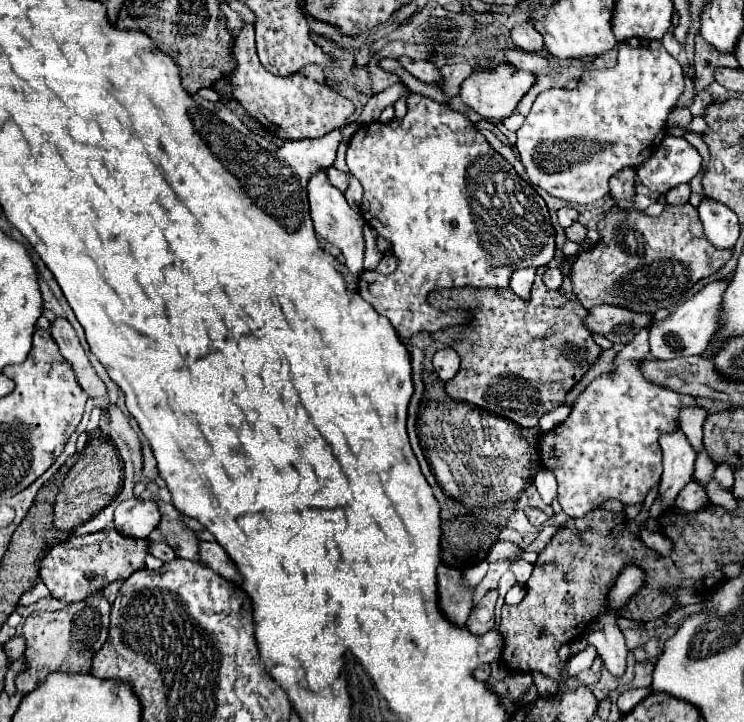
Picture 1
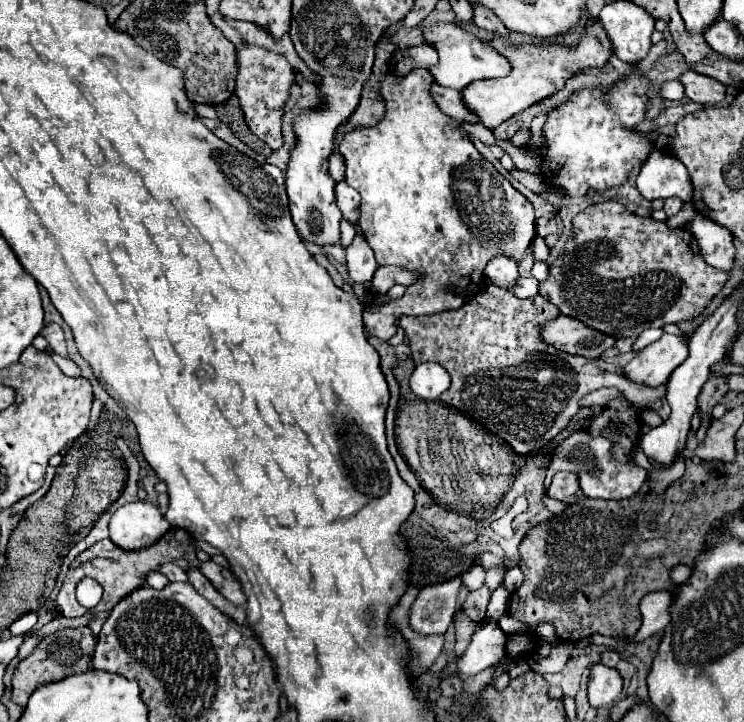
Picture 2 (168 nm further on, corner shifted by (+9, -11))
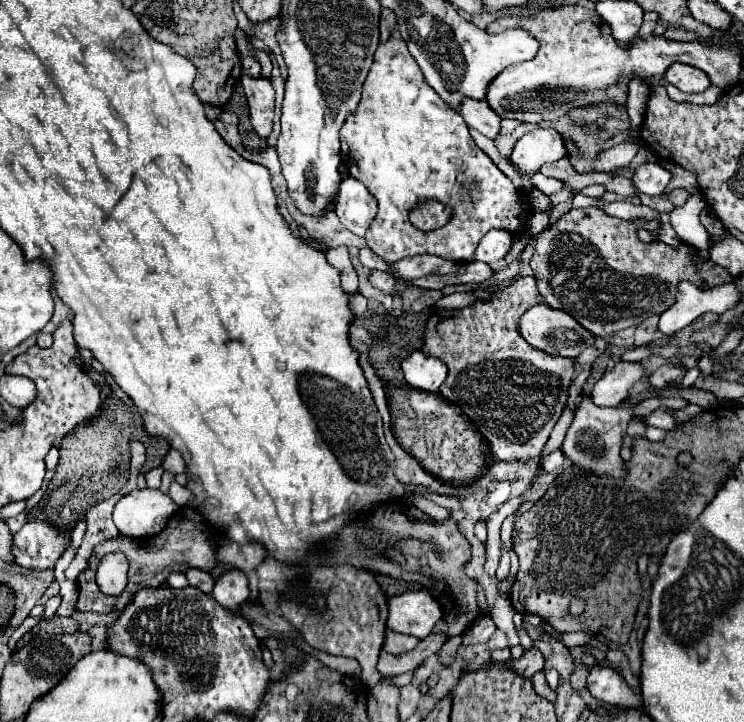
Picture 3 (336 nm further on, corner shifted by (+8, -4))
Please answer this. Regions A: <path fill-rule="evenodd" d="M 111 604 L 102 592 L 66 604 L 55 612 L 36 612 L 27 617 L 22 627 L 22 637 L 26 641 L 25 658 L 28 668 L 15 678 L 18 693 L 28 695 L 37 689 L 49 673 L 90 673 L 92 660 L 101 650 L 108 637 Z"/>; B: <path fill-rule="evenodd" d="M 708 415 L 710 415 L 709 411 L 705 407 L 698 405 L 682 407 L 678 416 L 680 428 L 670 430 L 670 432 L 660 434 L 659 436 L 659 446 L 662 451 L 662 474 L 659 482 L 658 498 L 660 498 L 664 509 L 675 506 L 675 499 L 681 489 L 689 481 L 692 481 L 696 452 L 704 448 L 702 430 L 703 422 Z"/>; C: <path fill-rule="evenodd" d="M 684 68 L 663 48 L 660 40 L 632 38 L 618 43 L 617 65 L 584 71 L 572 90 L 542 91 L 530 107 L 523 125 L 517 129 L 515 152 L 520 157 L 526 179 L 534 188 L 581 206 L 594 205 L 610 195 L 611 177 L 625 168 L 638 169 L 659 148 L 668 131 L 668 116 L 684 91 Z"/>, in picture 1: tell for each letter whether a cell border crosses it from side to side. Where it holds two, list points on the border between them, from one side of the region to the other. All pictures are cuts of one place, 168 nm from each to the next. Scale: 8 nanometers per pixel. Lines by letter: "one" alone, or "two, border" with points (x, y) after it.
A: one
B: two, border (680, 427), (687, 440), (695, 452)
C: one

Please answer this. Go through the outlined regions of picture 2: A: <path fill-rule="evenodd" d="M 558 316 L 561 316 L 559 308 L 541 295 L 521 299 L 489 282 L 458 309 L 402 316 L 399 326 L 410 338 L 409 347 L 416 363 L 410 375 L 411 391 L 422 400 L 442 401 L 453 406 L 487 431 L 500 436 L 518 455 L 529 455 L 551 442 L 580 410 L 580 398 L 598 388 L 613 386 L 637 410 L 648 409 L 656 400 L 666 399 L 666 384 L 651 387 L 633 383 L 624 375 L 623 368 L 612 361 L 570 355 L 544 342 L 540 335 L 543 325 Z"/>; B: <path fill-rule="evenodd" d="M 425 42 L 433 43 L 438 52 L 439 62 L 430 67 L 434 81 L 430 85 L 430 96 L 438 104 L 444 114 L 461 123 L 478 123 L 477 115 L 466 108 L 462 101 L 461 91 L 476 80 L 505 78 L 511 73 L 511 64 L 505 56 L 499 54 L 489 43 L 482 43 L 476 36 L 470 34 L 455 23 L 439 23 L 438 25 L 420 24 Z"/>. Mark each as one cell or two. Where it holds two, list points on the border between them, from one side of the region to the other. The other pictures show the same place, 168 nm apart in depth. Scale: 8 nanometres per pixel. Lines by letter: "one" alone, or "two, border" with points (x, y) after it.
A: two, border (416, 364), (434, 361), (447, 371), (450, 377), (450, 384), (439, 396), (439, 400)
B: two, border (434, 81), (447, 86), (460, 91)

